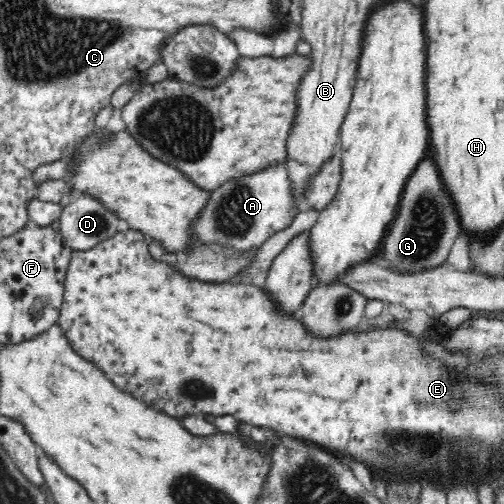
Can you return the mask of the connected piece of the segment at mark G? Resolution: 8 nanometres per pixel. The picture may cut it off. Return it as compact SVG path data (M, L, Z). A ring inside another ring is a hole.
M430 156L418 164L405 184L399 202L378 256L394 264L398 274L414 275L445 264L454 246L464 240L465 226L462 226L460 212L457 212L458 204L447 188L437 162Z

